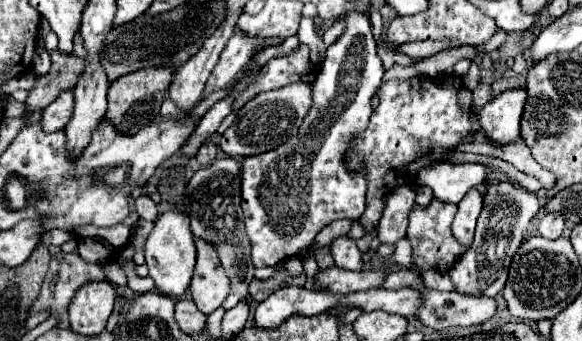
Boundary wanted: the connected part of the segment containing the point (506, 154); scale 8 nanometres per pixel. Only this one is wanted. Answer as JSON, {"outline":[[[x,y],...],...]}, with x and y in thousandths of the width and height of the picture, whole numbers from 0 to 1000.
{"outline":[[[888,405],[885,416],[878,422],[851,422],[844,411],[826,411],[826,422],[809,422],[809,446],[820,446],[820,452],[833,452],[833,457],[847,457],[847,463],[861,463],[875,481],[881,481],[892,504],[899,510],[909,510],[909,516],[919,516],[936,557],[943,557],[943,545],[954,545],[957,540],[957,522],[954,510],[947,510],[943,499],[930,493],[916,457],[909,452],[909,434],[902,428],[899,405]]]}

